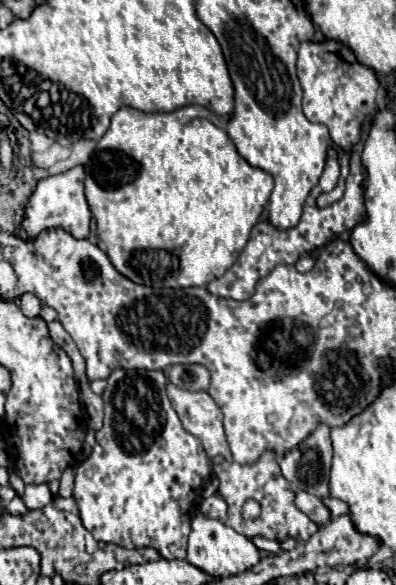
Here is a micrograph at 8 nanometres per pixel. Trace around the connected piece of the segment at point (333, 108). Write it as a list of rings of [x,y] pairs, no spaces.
[[[303,42],[297,58],[297,76],[303,86],[303,114],[311,122],[325,124],[329,128],[335,148],[349,152],[359,140],[361,122],[375,112],[375,96],[379,90],[377,74],[359,64],[357,58],[337,42]]]

